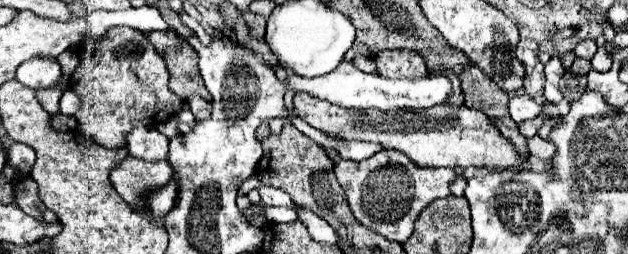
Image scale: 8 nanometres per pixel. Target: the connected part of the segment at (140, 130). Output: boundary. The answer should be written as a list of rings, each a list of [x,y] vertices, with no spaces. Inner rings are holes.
[[[135,127],[127,139],[127,151],[131,157],[145,161],[167,159],[169,139],[153,127]]]

